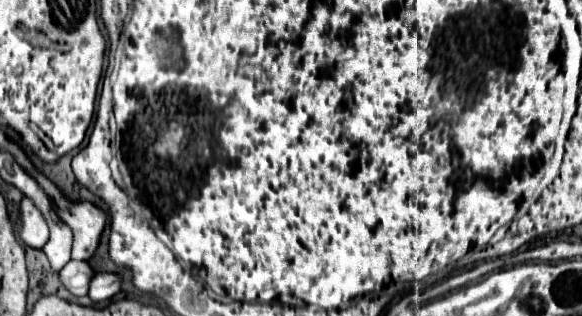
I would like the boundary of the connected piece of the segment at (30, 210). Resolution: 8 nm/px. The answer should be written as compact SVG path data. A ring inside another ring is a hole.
M23 198L19 204L19 214L21 214L21 230L19 230L21 242L29 248L43 248L49 238L49 228L41 212L29 198Z

